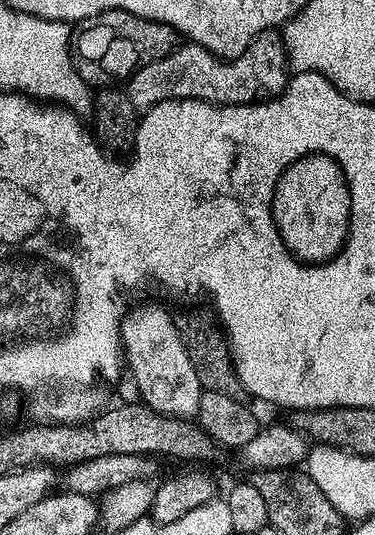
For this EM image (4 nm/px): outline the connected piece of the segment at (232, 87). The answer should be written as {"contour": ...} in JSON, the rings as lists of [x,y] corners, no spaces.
{"contour":[[[276,29],[265,31],[239,57],[222,60],[207,48],[181,44],[163,60],[154,60],[128,79],[127,93],[138,111],[150,110],[155,104],[180,98],[198,98],[215,106],[242,106],[267,98],[276,98],[285,91],[291,77],[289,58],[285,54],[284,37]]]}

